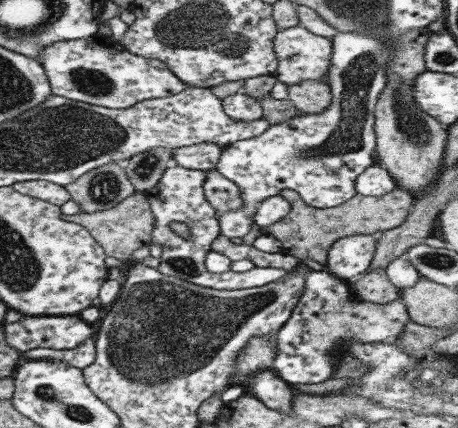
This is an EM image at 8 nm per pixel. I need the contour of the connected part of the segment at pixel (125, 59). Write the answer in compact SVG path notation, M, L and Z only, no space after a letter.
M110 36L58 41L45 47L38 60L48 76L52 94L107 108L127 108L150 98L164 98L191 87L182 83L160 60L130 53Z

